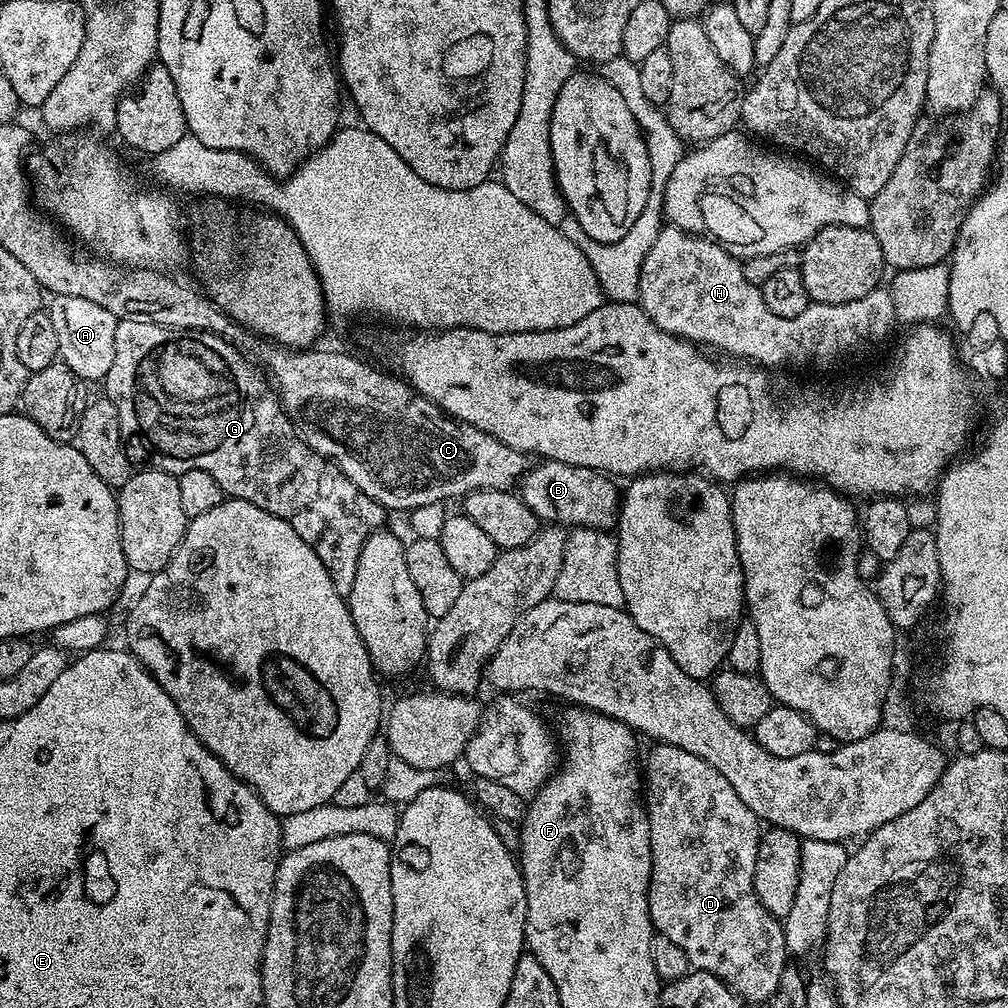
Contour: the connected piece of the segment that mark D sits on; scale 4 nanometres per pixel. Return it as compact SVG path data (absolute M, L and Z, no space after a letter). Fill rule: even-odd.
M656 742L651 746L653 748L648 752L648 761L645 759L642 764L642 796L646 801L652 847L652 877L648 883L648 913L652 919L652 927L659 935L670 938L670 942L674 942L682 949L682 954L686 954L689 965L693 969L717 976L732 993L744 1001L745 1005L767 1005L778 990L780 975L787 961L784 959L789 959L790 953L784 946L783 923L761 906L754 890L754 866L758 858L758 846L762 835L761 821L757 820L750 806L746 806L742 798L738 798L734 786L730 786L730 782L726 782L726 778L722 778L722 774L718 774L714 766L710 766L710 762L698 758L698 754L690 754L673 744Z

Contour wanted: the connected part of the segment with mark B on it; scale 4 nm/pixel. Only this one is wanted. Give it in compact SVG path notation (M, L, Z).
M544 460L529 467L518 481L518 495L541 521L563 522L577 528L615 529L620 514L622 492L613 477L595 472L592 468L579 468L562 462Z

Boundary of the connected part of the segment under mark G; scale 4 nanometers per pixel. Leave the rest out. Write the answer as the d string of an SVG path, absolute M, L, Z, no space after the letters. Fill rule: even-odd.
M120 318L114 330L114 362L103 378L102 387L118 410L124 449L130 458L140 459L144 463L141 465L151 465L160 472L179 474L186 470L206 470L206 474L222 486L225 497L250 502L282 518L282 522L290 522L298 538L322 558L322 566L326 566L326 574L330 574L334 590L345 598L350 594L354 570L358 570L358 554L362 554L364 543L385 527L386 510L378 502L346 504L338 502L338 496L318 498L306 492L306 476L312 478L312 486L318 486L320 478L334 480L340 490L344 488L352 496L354 482L322 456L310 460L312 466L306 466L306 456L312 456L315 450L306 446L297 434L280 405L280 397L268 383L265 373L249 357L213 332L167 328L143 318Z

